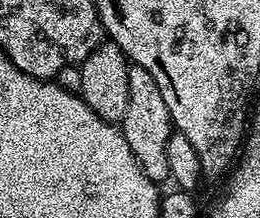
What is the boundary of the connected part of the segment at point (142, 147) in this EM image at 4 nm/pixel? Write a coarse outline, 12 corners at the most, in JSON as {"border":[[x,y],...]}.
{"border":[[129,67],[127,112],[119,129],[139,168],[170,177],[175,133],[159,84]]}

